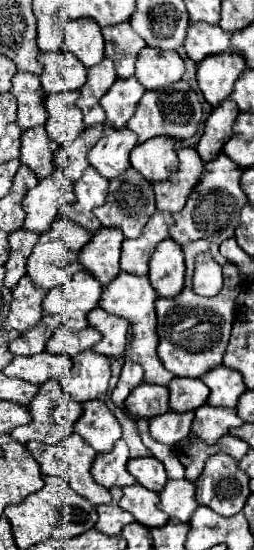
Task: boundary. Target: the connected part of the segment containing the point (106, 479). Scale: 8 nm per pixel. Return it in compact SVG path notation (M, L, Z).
M118 441L110 453L100 453L94 459L94 465L90 469L94 481L98 481L102 487L128 487L134 485L134 477L126 471L128 463L128 449L126 441Z

